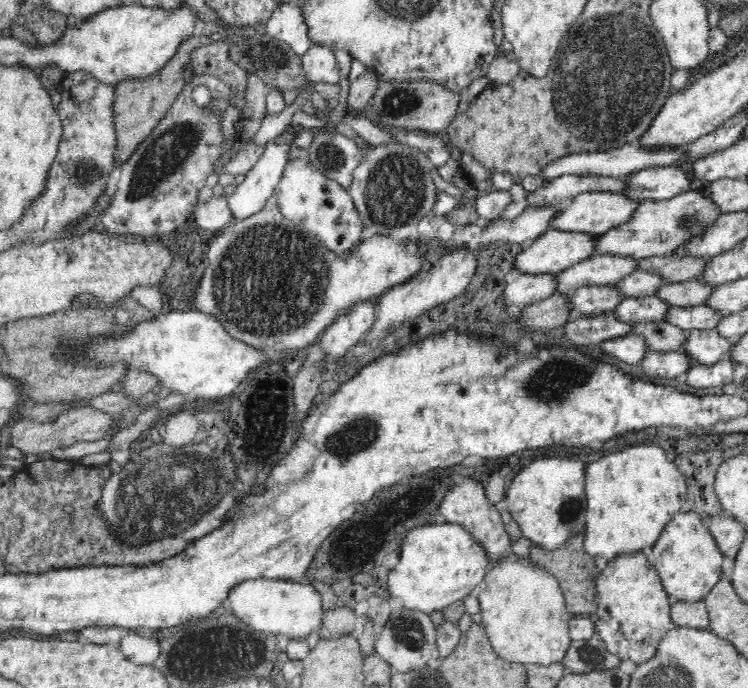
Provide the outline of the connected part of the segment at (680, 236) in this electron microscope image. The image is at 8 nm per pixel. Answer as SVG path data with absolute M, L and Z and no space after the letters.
M702 190L684 191L667 199L644 199L632 220L602 234L596 246L596 254L612 253L646 258L654 255L679 254L681 249L694 240L694 236L706 234L718 218L723 216L720 205Z

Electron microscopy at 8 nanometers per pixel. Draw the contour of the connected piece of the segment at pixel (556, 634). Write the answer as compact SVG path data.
M512 550L492 562L477 584L479 612L489 641L508 662L550 664L562 661L571 642L563 591L549 567L536 566Z

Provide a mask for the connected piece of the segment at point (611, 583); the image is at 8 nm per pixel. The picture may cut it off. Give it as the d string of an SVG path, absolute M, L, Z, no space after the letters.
M642 551L616 555L607 561L606 567L599 572L596 579L598 606L595 621L595 635L605 644L605 649L617 656L622 665L635 666L646 662L657 648L660 637L668 632L675 624L672 622L669 595L664 589L658 571L646 559Z

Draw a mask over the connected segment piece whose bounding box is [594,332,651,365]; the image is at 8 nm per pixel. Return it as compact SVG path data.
M632 332L620 338L602 341L594 349L612 354L612 358L617 358L629 365L640 365L640 362L646 358L646 354L651 351L646 337Z

